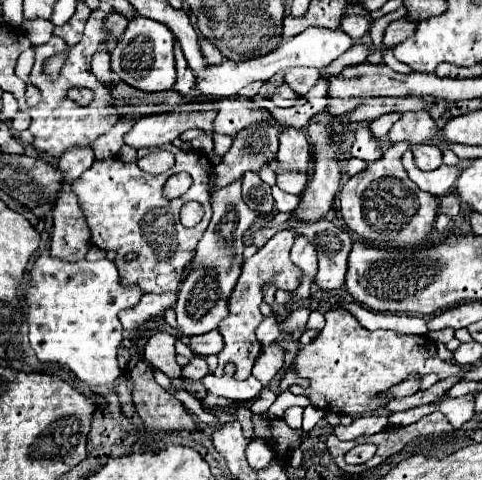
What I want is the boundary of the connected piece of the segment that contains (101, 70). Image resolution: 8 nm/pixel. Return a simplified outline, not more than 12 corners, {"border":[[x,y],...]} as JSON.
{"border":[[110,54],[92,56],[92,72],[106,86],[114,80]]}

